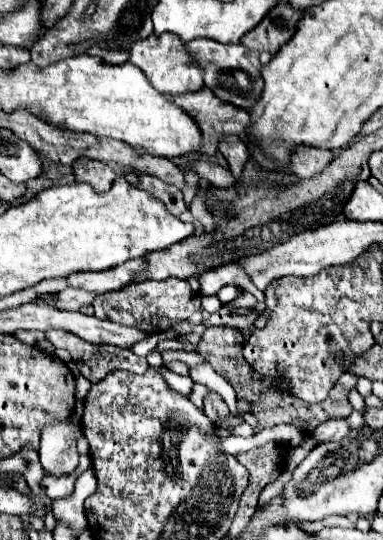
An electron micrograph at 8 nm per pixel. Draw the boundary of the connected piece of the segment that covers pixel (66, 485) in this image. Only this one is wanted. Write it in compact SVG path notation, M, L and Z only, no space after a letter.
M77 470L73 474L67 474L67 476L43 476L41 488L51 500L65 498L65 496L73 494L73 486L75 486L77 476L79 476Z

